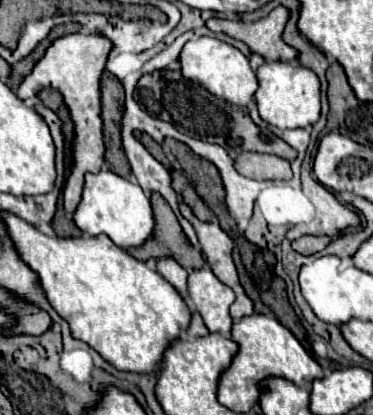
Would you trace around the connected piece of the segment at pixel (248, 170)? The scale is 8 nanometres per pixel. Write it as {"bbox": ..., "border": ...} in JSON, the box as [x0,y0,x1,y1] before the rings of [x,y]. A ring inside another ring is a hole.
{"bbox":[234,153,290,179],"border":[[[240,153],[234,157],[234,167],[240,175],[250,179],[290,179],[290,163],[276,155]]]}

